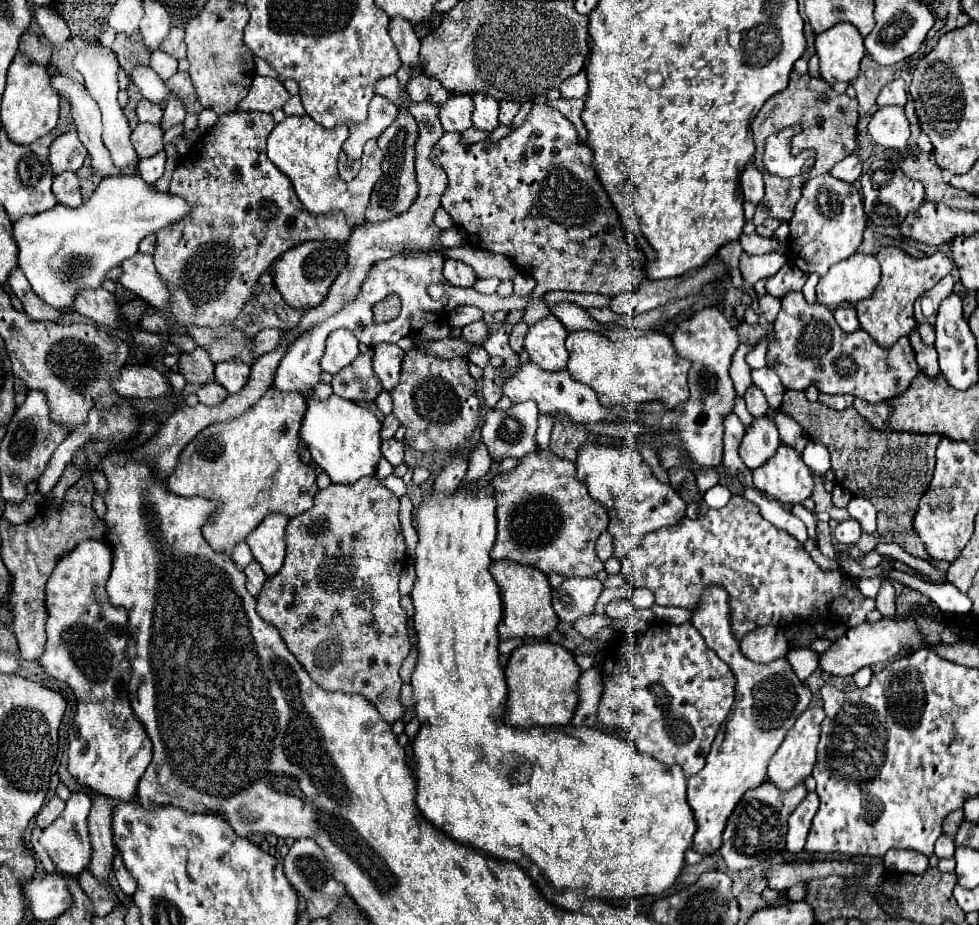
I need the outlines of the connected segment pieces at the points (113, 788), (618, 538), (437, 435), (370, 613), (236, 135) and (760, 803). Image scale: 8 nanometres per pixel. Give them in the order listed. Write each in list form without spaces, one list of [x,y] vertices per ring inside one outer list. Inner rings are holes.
[[[82,541],[68,557],[58,561],[58,567],[46,583],[46,651],[40,657],[40,665],[46,673],[58,681],[70,685],[76,693],[78,709],[74,715],[74,725],[68,735],[68,771],[86,787],[104,793],[112,799],[128,801],[136,795],[136,787],[146,767],[152,761],[152,743],[144,727],[136,721],[128,695],[122,687],[124,677],[128,677],[128,661],[124,657],[126,633],[126,613],[124,609],[112,609],[106,597],[106,581],[110,577],[112,549],[102,541]]]
[[[584,445],[576,461],[576,479],[582,481],[588,487],[588,493],[608,509],[608,533],[614,539],[614,557],[620,561],[636,549],[648,533],[676,525],[686,517],[686,503],[674,493],[674,489],[670,489],[670,485],[660,483],[652,475],[636,449]]]
[[[410,349],[398,387],[390,393],[394,415],[406,427],[406,443],[416,451],[458,451],[462,449],[478,425],[480,403],[476,397],[476,381],[468,373],[468,359],[440,359]]]
[[[364,477],[364,479],[360,479],[360,481],[352,483],[352,485],[336,485],[336,483],[332,483],[326,489],[316,493],[312,509],[308,509],[300,517],[290,519],[290,523],[286,527],[286,559],[284,559],[284,565],[276,575],[268,577],[268,581],[264,583],[264,589],[256,597],[258,615],[266,623],[272,623],[280,631],[280,635],[286,641],[290,653],[308,671],[312,681],[316,681],[320,687],[324,687],[328,691],[344,691],[344,693],[364,695],[368,701],[372,701],[376,705],[380,715],[390,725],[400,721],[404,717],[404,713],[406,713],[406,707],[400,703],[400,687],[402,687],[400,667],[402,667],[402,661],[406,659],[406,655],[410,653],[410,647],[412,647],[410,631],[408,631],[408,615],[400,605],[400,591],[398,591],[398,581],[400,581],[400,573],[402,573],[404,561],[406,561],[406,545],[404,545],[402,529],[400,529],[400,523],[398,523],[398,497],[392,491],[388,491],[376,477]]]
[[[234,111],[218,117],[216,125],[204,135],[194,147],[192,153],[178,161],[174,171],[170,193],[192,201],[196,213],[188,217],[184,225],[176,225],[172,233],[156,235],[154,265],[160,277],[172,289],[172,311],[160,313],[158,309],[148,309],[142,319],[142,329],[160,333],[172,325],[202,325],[202,327],[222,327],[228,325],[244,307],[252,295],[252,287],[258,283],[258,277],[270,269],[270,265],[290,247],[306,241],[338,241],[346,243],[352,237],[354,227],[348,223],[342,211],[332,211],[328,215],[314,217],[300,205],[296,193],[292,193],[292,183],[272,161],[266,157],[266,139],[274,129],[270,113],[262,111]]]
[[[770,781],[762,783],[760,787],[746,791],[732,815],[728,817],[726,829],[722,833],[720,855],[726,861],[730,871],[750,869],[758,863],[764,863],[778,855],[780,849],[786,847],[786,821],[790,813],[798,807],[798,803],[806,797],[806,787],[800,783],[790,791],[778,791]],[[776,811],[778,811],[778,825],[776,825]]]

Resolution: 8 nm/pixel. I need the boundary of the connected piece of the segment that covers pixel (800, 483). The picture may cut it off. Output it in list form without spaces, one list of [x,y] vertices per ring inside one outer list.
[[[780,445],[770,461],[754,469],[752,479],[760,493],[790,505],[802,503],[814,489],[810,469],[802,463],[798,451],[788,445]]]

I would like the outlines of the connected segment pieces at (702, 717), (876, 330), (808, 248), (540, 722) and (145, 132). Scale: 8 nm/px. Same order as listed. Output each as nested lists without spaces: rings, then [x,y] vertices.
[[[654,623],[644,633],[616,639],[604,661],[602,685],[604,693],[598,707],[598,723],[624,729],[628,739],[638,745],[640,753],[650,755],[666,765],[676,763],[684,767],[686,777],[696,775],[704,767],[716,731],[734,703],[732,671],[724,661],[720,661],[720,657],[716,657],[716,653],[712,653],[712,649],[708,649],[704,637],[700,637],[690,623]]]
[[[878,247],[876,259],[882,267],[882,279],[880,285],[874,289],[874,293],[868,299],[858,301],[856,313],[860,327],[878,343],[878,345],[894,345],[898,337],[908,335],[916,327],[916,319],[912,315],[914,301],[932,289],[944,275],[952,271],[952,261],[944,253],[934,253],[930,257],[914,259],[908,253],[904,253],[900,247]]]
[[[828,173],[818,175],[810,179],[808,185],[804,185],[794,217],[790,219],[792,263],[806,275],[824,275],[828,273],[830,265],[856,253],[856,247],[862,243],[864,227],[866,215],[862,209],[858,185],[836,181],[834,177],[828,177]]]
[[[526,643],[514,649],[504,673],[506,673],[508,697],[504,703],[502,721],[506,725],[510,727],[562,727],[570,723],[574,709],[578,705],[578,677],[582,673],[574,657],[570,655],[570,651],[554,643]]]
[[[140,123],[134,131],[132,131],[132,145],[138,153],[138,157],[152,157],[154,153],[160,153],[164,149],[164,141],[162,141],[162,127],[156,123]]]

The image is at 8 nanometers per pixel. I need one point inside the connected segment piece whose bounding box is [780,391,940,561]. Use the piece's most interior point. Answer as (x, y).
(893, 469)

